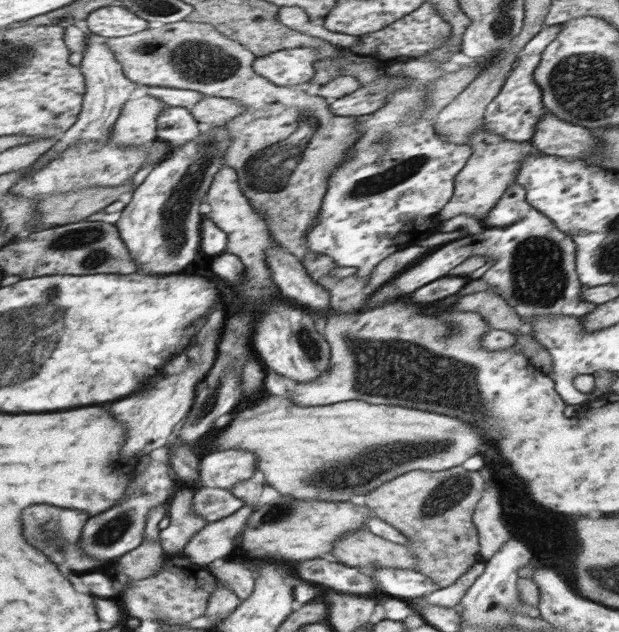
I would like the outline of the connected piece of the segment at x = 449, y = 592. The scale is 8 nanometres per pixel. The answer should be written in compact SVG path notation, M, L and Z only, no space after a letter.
M480 560L478 563L470 567L456 583L447 586L446 588L436 589L424 596L424 601L428 601L433 606L441 608L457 608L462 597L466 596L470 586L482 574L486 568L486 561Z

